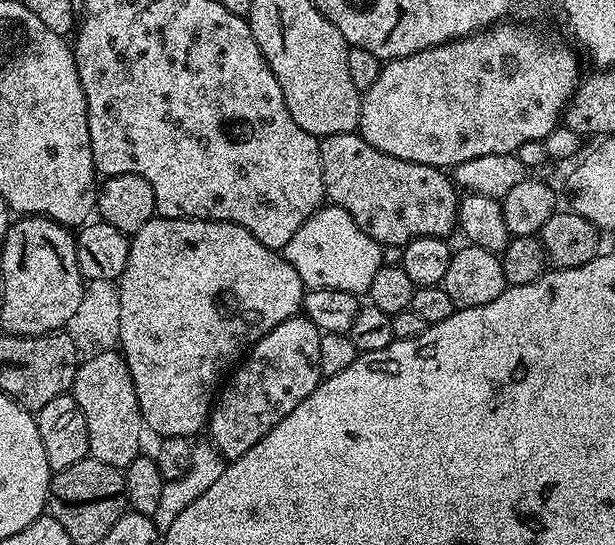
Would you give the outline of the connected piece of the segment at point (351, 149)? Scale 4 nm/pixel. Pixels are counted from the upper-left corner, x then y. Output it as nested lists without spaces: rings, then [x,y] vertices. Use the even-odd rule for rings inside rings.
[[[356,132],[323,137],[320,140],[320,157],[325,197],[350,213],[354,222],[358,222],[358,226],[362,226],[362,230],[366,230],[366,234],[370,234],[380,245],[406,245],[419,236],[448,238],[457,227],[458,189],[447,171],[387,156],[382,150],[370,146],[370,142]]]

